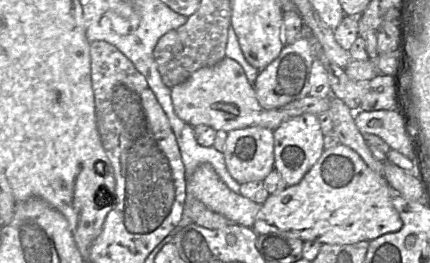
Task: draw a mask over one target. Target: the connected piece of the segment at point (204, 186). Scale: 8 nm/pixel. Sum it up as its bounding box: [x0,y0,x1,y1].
[187,164,261,227]

